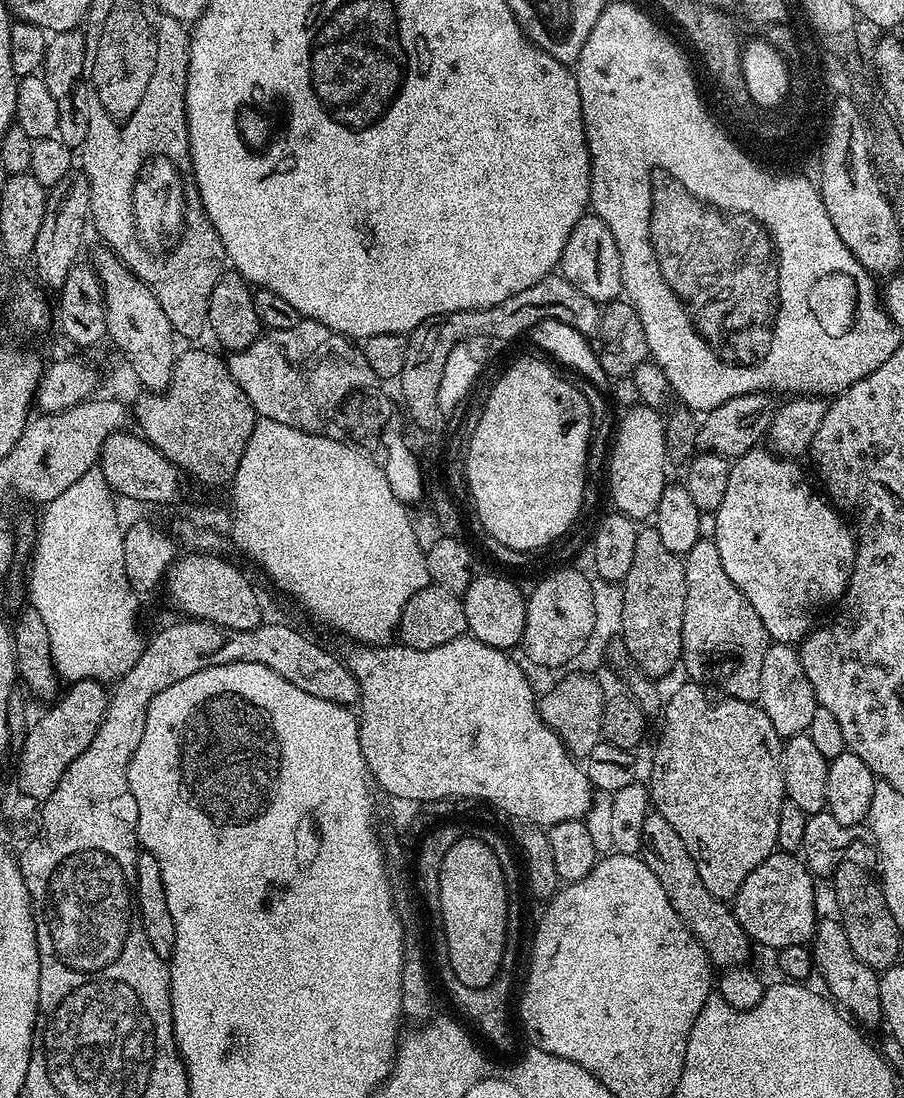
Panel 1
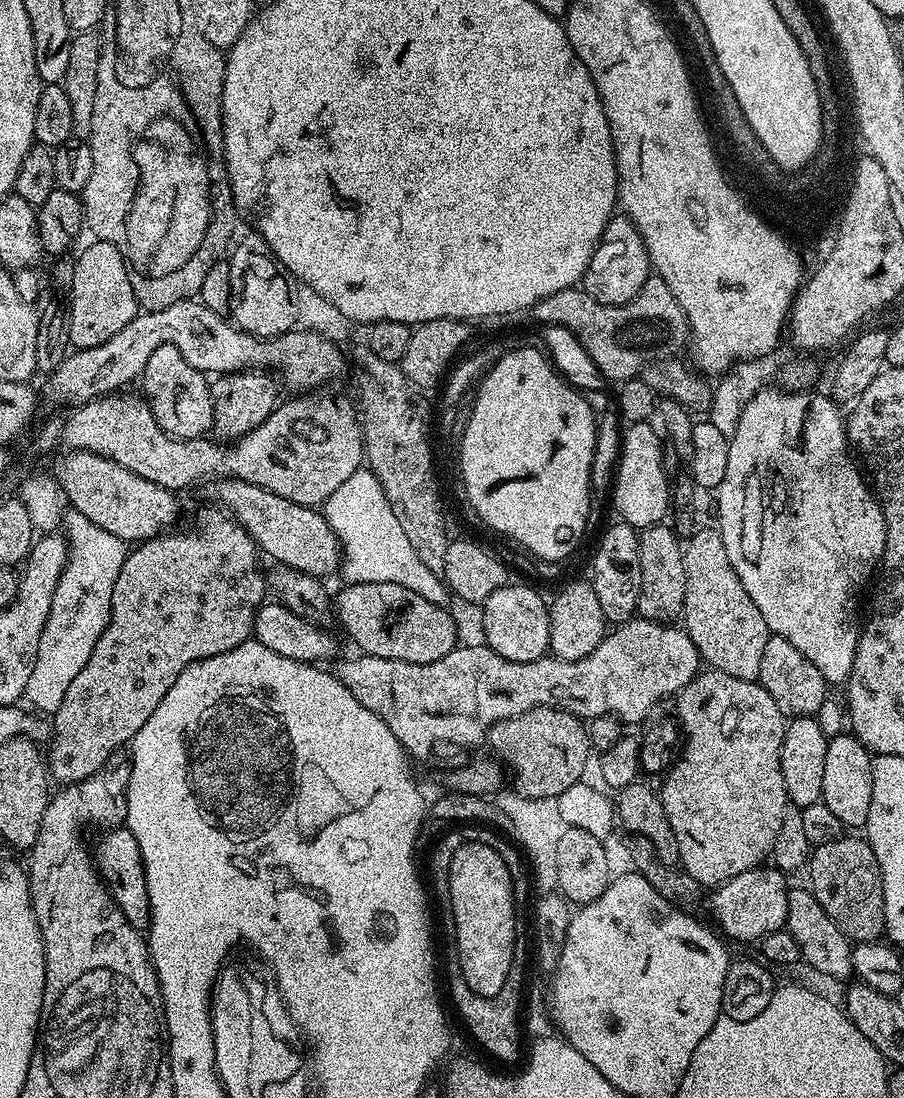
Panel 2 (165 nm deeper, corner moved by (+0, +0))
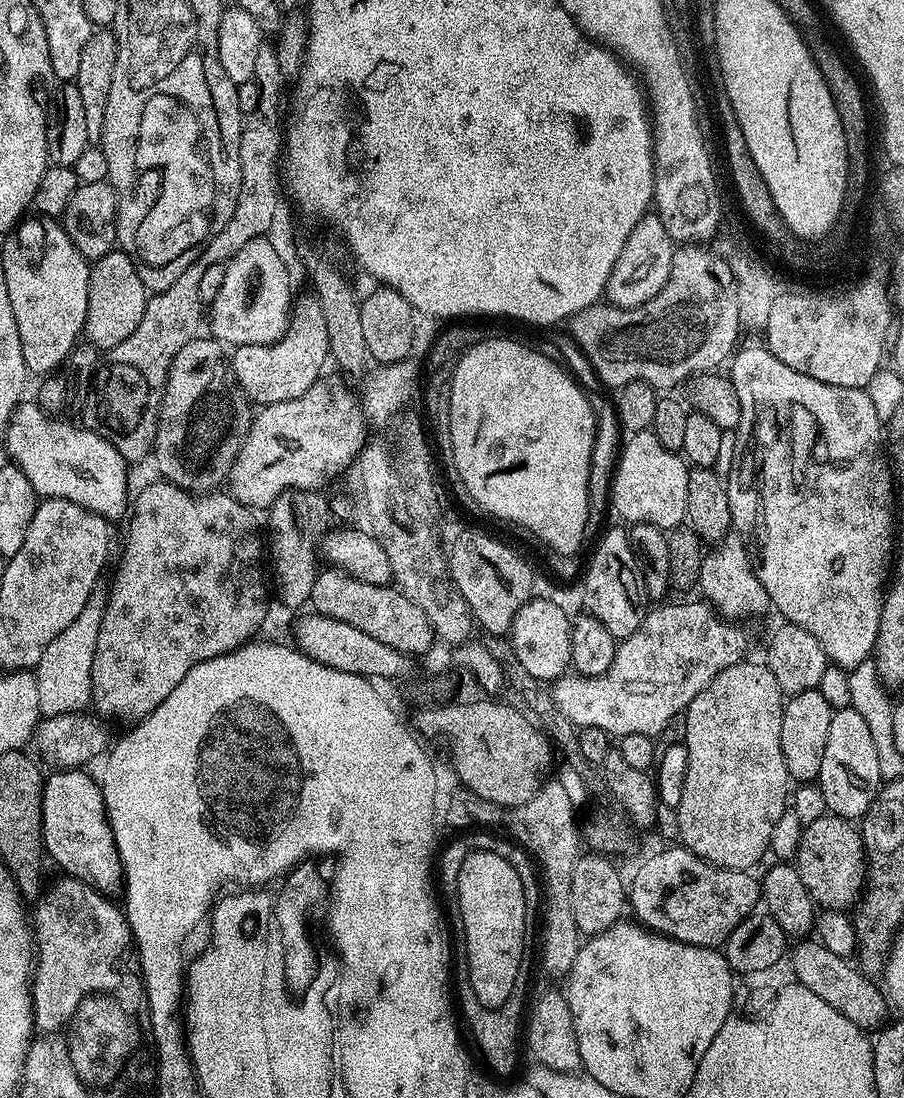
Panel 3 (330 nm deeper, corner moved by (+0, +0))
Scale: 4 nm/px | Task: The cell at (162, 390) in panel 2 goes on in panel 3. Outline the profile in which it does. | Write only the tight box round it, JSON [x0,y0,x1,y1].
[154,339,254,494]

